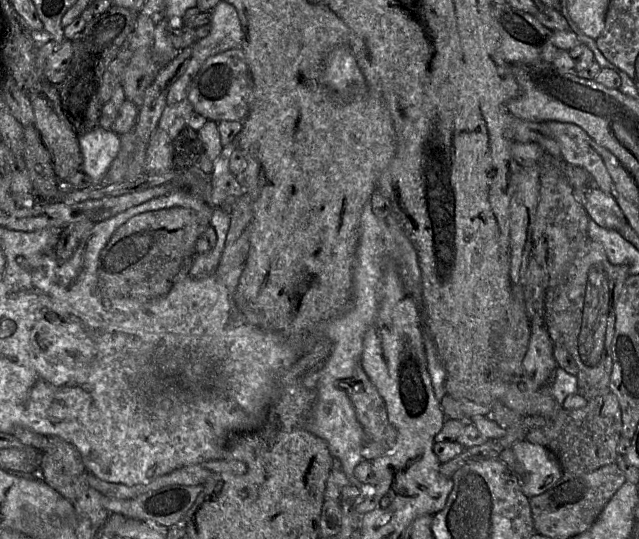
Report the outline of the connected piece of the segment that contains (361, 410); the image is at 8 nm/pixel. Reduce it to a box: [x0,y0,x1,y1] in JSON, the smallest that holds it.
[341,359,397,462]

